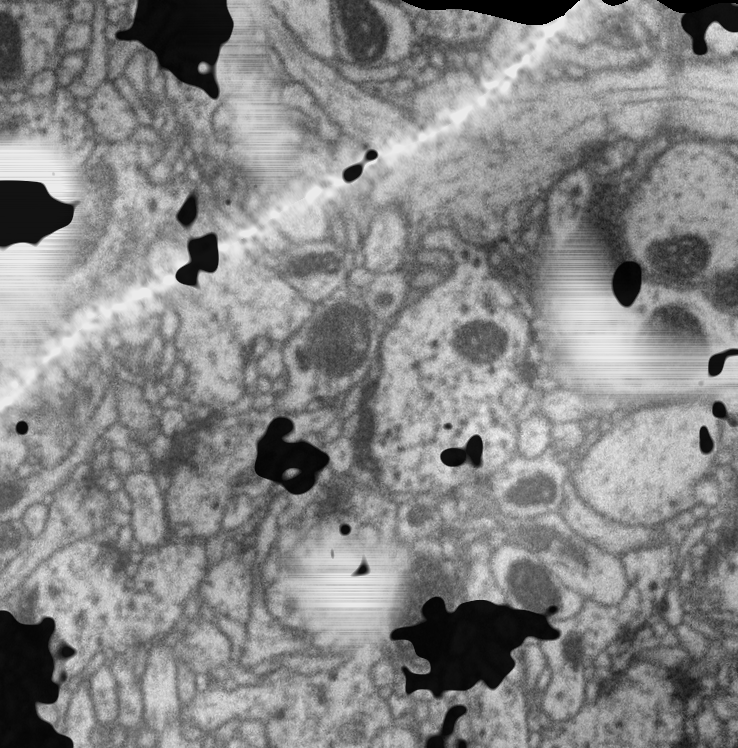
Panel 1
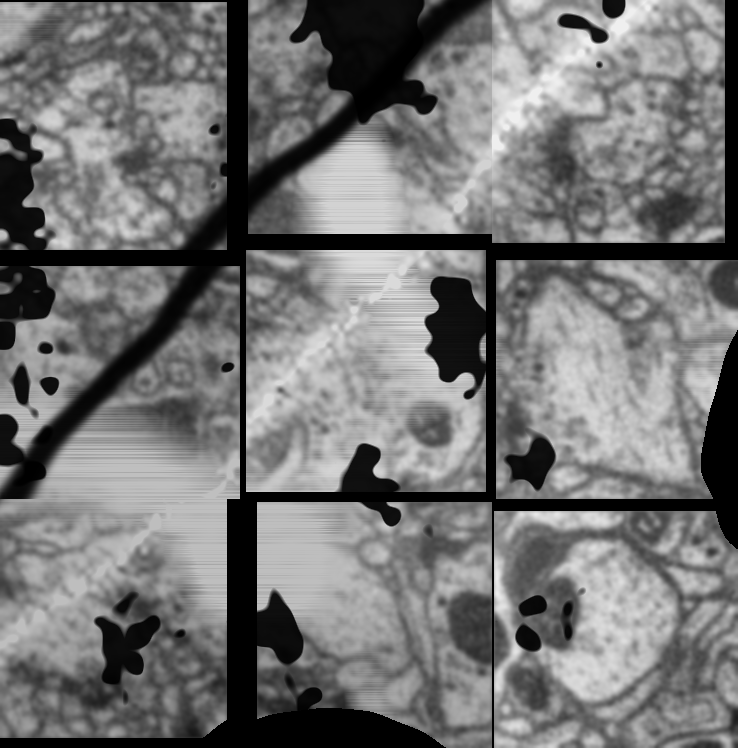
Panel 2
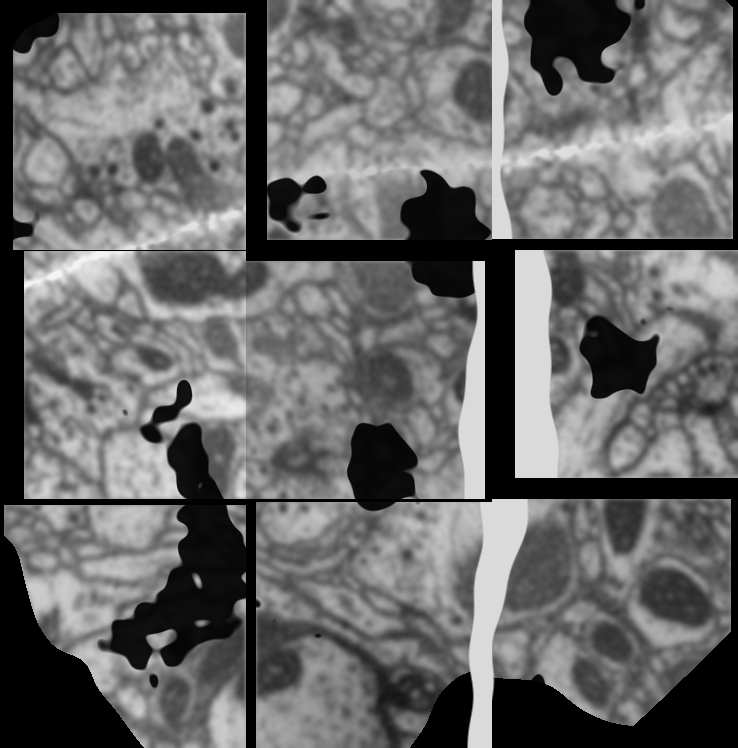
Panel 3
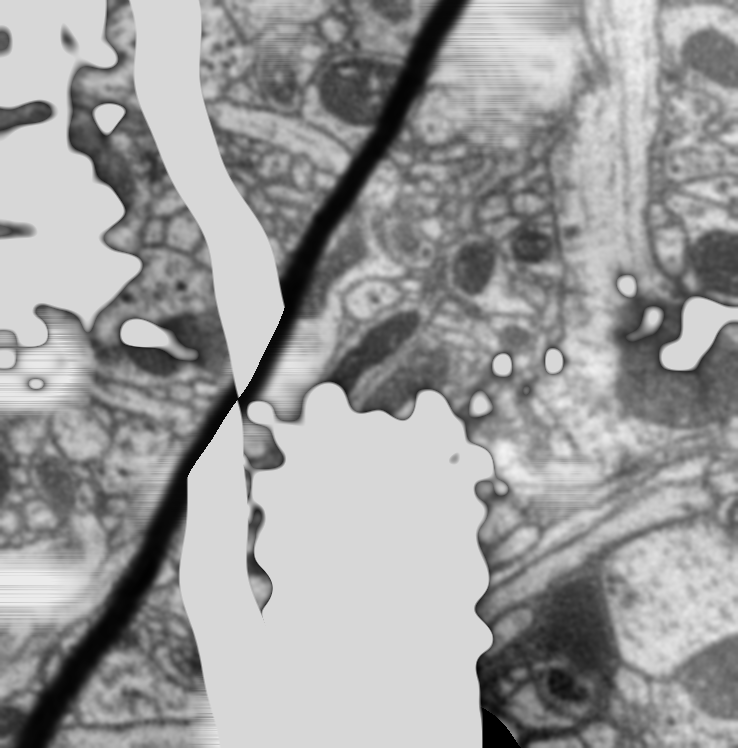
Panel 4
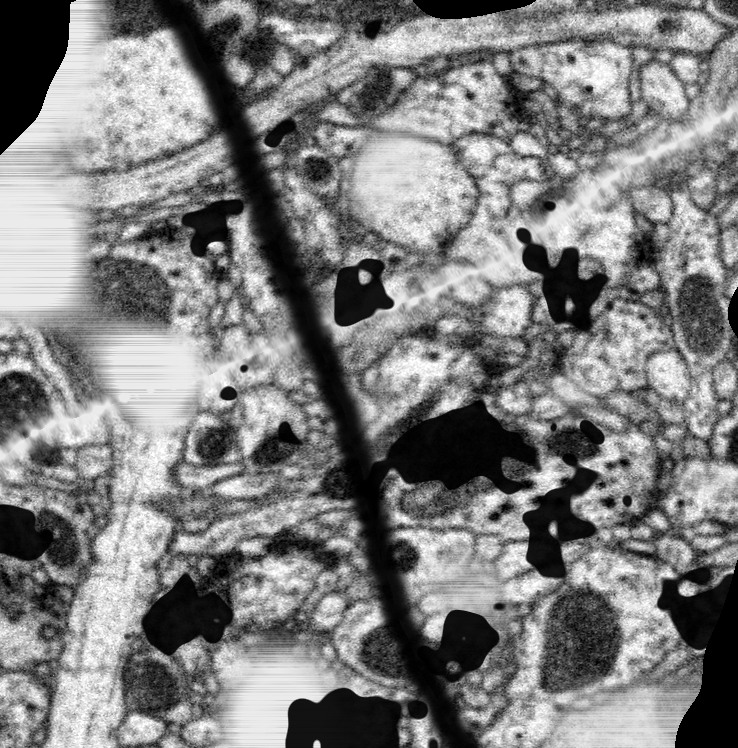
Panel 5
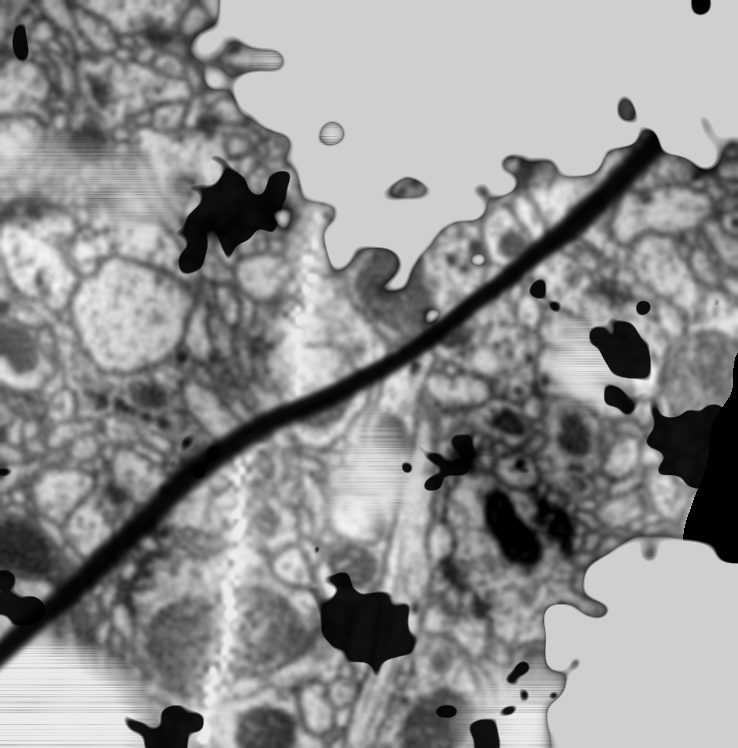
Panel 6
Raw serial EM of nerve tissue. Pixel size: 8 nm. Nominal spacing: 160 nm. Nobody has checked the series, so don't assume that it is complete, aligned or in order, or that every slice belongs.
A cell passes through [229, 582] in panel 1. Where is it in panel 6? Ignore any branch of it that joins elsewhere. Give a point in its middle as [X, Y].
[506, 244]

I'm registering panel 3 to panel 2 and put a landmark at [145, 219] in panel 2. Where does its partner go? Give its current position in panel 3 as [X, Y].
[330, 91]

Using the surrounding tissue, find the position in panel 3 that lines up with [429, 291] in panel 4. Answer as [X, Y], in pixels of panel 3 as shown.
[372, 347]

